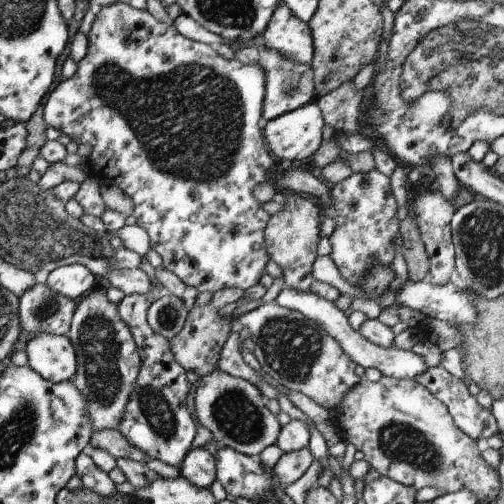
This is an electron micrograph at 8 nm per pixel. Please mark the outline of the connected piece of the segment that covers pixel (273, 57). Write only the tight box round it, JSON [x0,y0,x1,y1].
[234,44,316,121]

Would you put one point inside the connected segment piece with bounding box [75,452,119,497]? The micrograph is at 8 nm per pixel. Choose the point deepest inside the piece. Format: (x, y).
(94, 479)

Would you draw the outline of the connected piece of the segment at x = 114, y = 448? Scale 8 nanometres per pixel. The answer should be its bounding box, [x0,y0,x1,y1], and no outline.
[89,428,150,464]

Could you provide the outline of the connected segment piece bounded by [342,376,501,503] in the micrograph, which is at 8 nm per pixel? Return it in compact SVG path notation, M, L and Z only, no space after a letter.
M362 376L342 403L344 403L344 414L348 416L352 414L352 420L348 420L348 426L344 426L344 440L354 444L358 451L362 451L363 458L382 477L388 477L417 491L424 487L435 488L444 495L466 489L475 494L479 502L486 500L491 503L500 494L499 471L486 463L478 449L477 440L462 432L454 424L452 416L448 413L448 407L415 379L383 376L380 380L372 382Z

